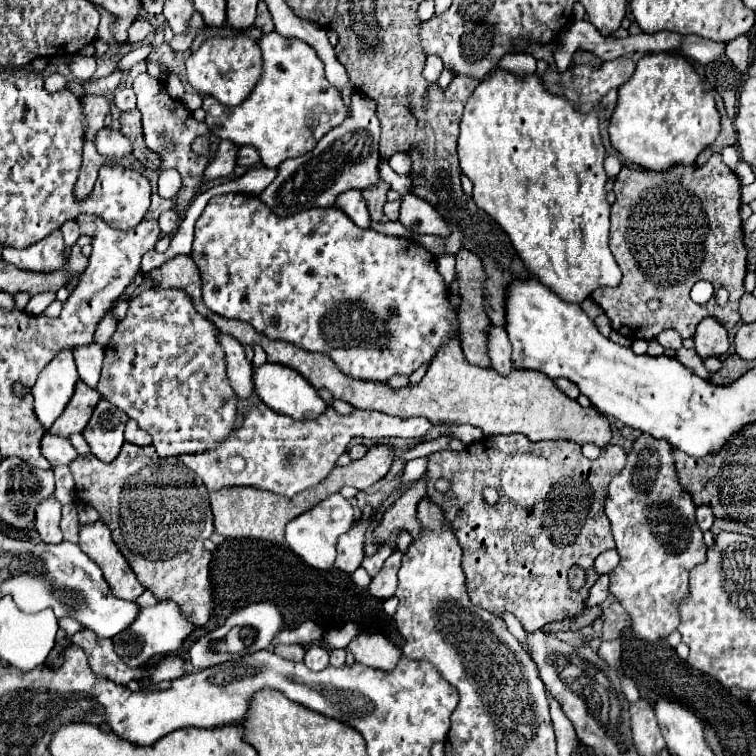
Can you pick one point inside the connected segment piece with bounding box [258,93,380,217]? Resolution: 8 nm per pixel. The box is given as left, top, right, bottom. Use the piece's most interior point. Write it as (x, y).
(347, 158)

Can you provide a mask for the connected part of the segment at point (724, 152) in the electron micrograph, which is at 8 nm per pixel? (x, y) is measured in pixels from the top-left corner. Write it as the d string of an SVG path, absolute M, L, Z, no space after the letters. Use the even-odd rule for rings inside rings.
M724 147L720 149L720 155L722 155L722 161L730 167L730 169L736 169L738 161L740 161L740 153L736 151L736 147Z

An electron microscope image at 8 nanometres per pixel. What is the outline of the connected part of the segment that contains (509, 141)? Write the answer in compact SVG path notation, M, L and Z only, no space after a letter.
M498 67L490 77L486 77L470 95L466 107L464 107L464 115L460 121L460 137L458 137L458 157L460 157L460 169L462 173L474 183L474 201L480 209L484 209L510 237L514 249L518 251L518 255L524 259L524 265L528 267L528 271L540 281L544 283L548 289L552 289L560 299L570 301L570 303L582 303L594 289L598 287L616 287L622 279L622 271L616 263L616 259L612 257L610 249L608 249L608 227L610 227L610 205L606 201L606 171L602 167L604 161L604 147L600 141L600 133L598 133L598 111L616 103L616 91L610 91L600 103L598 107L594 107L594 111L590 113L580 113L574 103L562 99L562 95L550 95L550 91L546 91L546 87L542 87L542 81L538 75L514 75L502 67Z

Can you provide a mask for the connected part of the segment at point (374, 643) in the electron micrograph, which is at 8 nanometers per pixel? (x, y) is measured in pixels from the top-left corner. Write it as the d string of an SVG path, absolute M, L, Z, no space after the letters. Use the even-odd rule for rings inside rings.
M362 633L352 639L348 649L360 663L382 671L392 671L398 665L398 657L402 657L402 651L380 633Z

